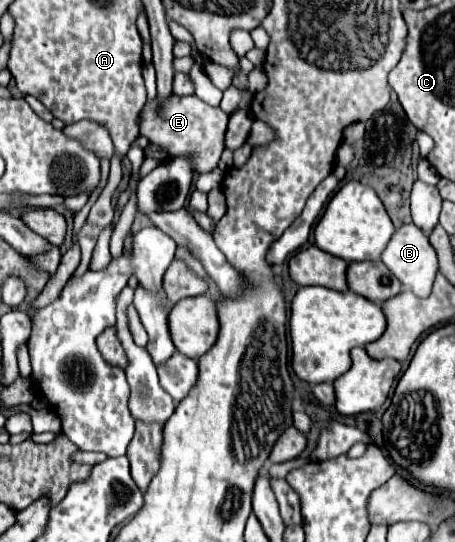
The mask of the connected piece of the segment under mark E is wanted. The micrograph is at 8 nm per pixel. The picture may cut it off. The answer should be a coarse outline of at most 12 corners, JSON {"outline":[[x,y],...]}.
{"outline":[[197,95],[151,99],[139,135],[189,157],[217,167],[227,113]]}

